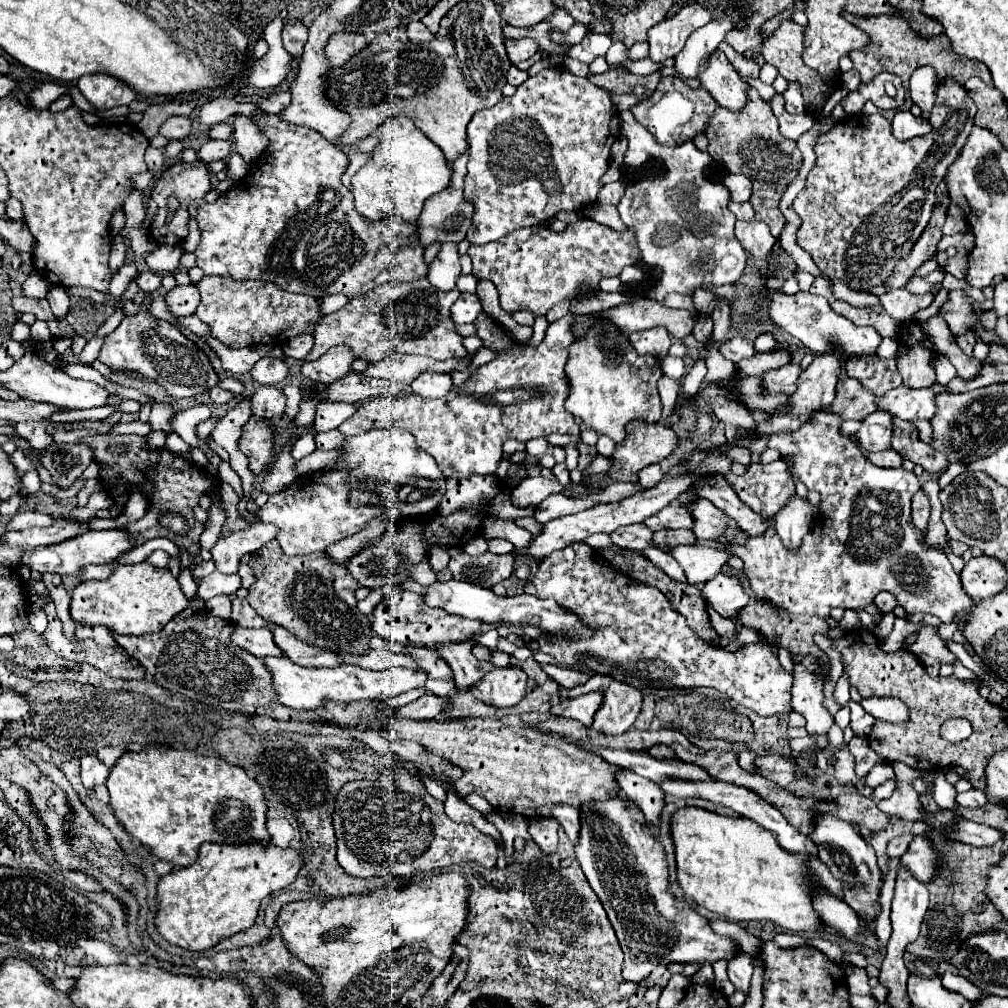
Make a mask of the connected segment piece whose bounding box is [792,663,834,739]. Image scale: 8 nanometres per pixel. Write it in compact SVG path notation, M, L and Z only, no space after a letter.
M800 663L794 665L792 709L806 717L806 729L810 735L826 737L834 725L834 717L824 707L824 677L808 673Z

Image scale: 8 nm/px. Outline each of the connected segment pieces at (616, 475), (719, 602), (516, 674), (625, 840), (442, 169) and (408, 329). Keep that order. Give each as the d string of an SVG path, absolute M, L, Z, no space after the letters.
M630 421L626 431L626 441L612 453L614 467L610 469L610 477L616 481L636 481L642 467L660 463L678 447L674 429L660 423Z
M720 571L714 579L706 581L702 587L702 595L716 613L728 619L734 619L738 611L750 601L750 595L740 577L726 571Z
M498 667L486 673L486 677L474 685L472 693L490 707L508 709L526 697L526 679L520 667Z
M616 797L606 803L582 805L582 809L594 811L598 819L582 819L576 857L590 887L600 897L624 951L624 981L638 983L646 979L656 965L712 965L718 959L730 961L742 951L736 939L718 935L704 915L670 893L664 851L654 837L630 817L626 801Z
M390 117L376 135L380 145L372 151L372 159L352 177L356 211L370 221L382 221L388 215L400 215L402 219L416 223L424 201L450 185L452 171L446 165L446 157L436 143L416 129L410 117Z
M426 279L400 285L384 285L366 297L348 301L342 309L326 315L314 329L314 347L308 353L308 361L322 357L330 347L348 345L354 357L366 363L378 363L392 351L428 355L434 359L466 357L462 345L464 337L456 331L454 321L450 321L450 305L458 301L460 291L438 291Z

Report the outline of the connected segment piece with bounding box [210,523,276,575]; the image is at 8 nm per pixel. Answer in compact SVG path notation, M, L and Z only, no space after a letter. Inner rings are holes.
M254 523L246 531L236 531L228 537L220 537L212 547L212 559L220 573L236 573L240 557L244 553L254 553L268 541L276 537L276 527L270 523Z

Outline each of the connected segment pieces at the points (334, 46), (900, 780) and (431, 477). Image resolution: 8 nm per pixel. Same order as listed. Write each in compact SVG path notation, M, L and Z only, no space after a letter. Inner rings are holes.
M334 33L326 45L326 57L334 67L342 67L354 53L366 49L370 41L360 33Z
M894 763L892 769L896 773L896 788L888 799L878 801L878 809L882 809L882 813L888 813L888 815L904 819L904 821L922 819L922 815L920 815L922 805L918 801L916 789L912 785L914 779L920 777L920 773L914 767L908 767L902 763Z
M400 429L370 431L344 441L346 459L338 467L348 467L350 471L350 501L352 503L372 503L394 507L404 513L404 517L420 517L438 509L444 497L444 475L438 469L434 457L416 445L412 433Z

